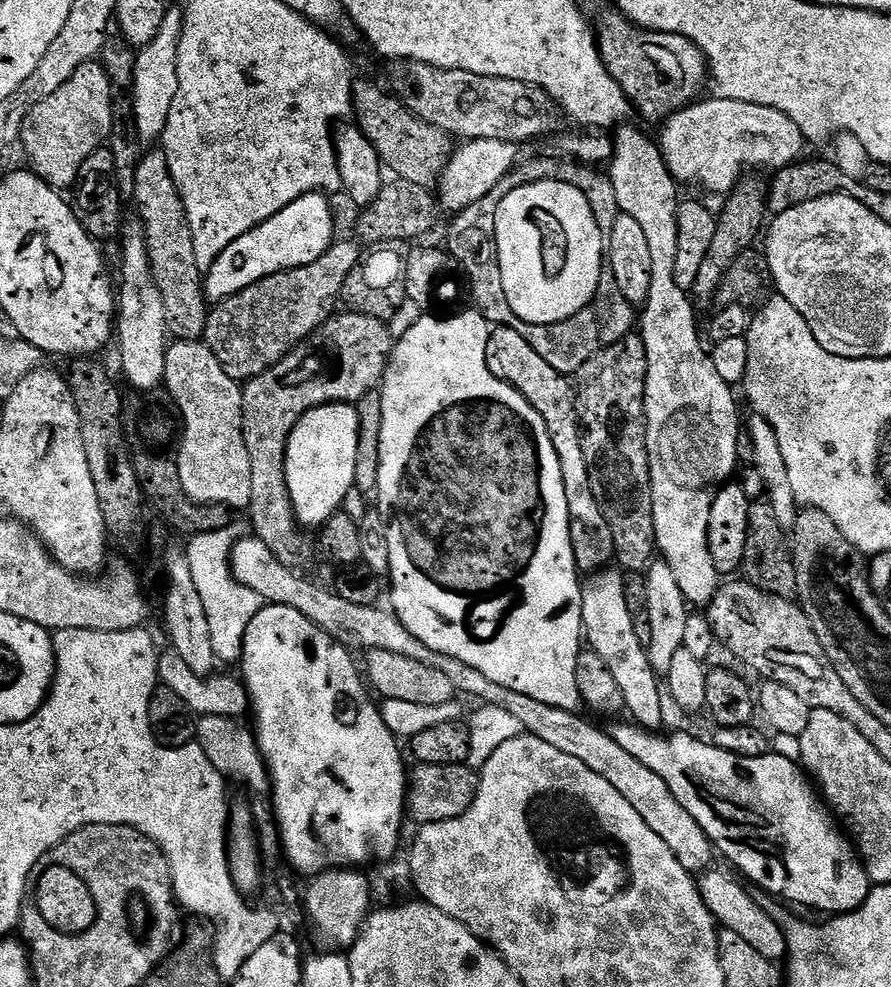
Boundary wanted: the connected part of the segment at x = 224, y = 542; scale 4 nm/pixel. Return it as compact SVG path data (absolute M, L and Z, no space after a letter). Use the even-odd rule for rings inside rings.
M235 527L223 528L210 534L191 537L193 548L186 552L190 562L190 574L194 577L194 586L198 589L198 598L202 598L202 606L206 610L206 622L210 622L210 642L214 642L214 654L217 661L232 664L244 654L244 635L246 626L254 622L254 614L258 614L266 606L266 601L254 590L242 586L232 577L230 552L238 539Z

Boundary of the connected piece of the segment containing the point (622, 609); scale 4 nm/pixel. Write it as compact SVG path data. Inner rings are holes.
M609 566L601 571L591 573L581 583L580 593L582 594L582 622L584 623L584 631L582 633L583 639L586 641L587 647L591 649L591 651L596 652L598 654L598 658L602 658L602 662L606 662L606 666L610 666L610 674L614 674L614 679L618 681L618 687L622 689L622 698L624 699L625 709L630 713L632 711L631 719L635 721L637 725L641 728L646 728L649 730L659 729L661 726L660 723L664 720L664 704L660 701L660 692L662 696L662 684L658 681L658 674L655 670L650 666L650 662L648 661L648 649L642 646L642 642L638 642L638 634L634 634L634 622L632 621L632 617L634 615L633 609L628 609L628 588L624 585L624 579L626 579L625 573L621 571L619 567Z

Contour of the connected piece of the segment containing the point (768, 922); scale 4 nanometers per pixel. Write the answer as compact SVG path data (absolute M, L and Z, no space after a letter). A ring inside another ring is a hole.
M708 870L699 877L698 887L700 896L704 899L705 906L708 907L708 913L716 919L720 928L729 928L734 930L734 934L739 934L744 941L748 942L762 958L773 962L780 962L787 957L788 943L784 937L784 930L781 921L775 920L746 889L735 875L727 876L724 872L717 870Z

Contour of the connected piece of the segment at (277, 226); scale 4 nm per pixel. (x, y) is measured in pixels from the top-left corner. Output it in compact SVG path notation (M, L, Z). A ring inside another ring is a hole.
M323 191L308 192L290 202L290 206L266 218L266 222L254 226L254 230L242 234L242 238L234 238L234 242L230 242L230 246L218 254L203 277L205 297L209 301L219 302L246 290L246 286L254 286L254 282L262 282L262 278L270 278L270 274L318 262L337 235L336 220L332 216L336 217L334 209Z

